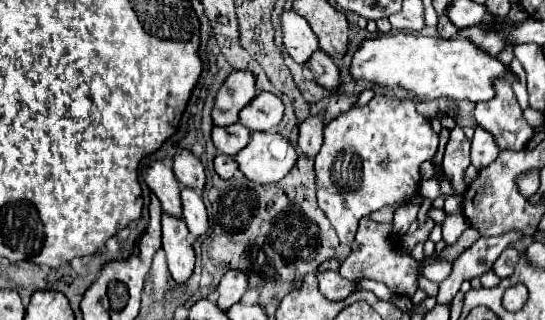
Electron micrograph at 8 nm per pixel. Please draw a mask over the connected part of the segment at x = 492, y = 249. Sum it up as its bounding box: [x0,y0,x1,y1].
[436,231,522,303]

